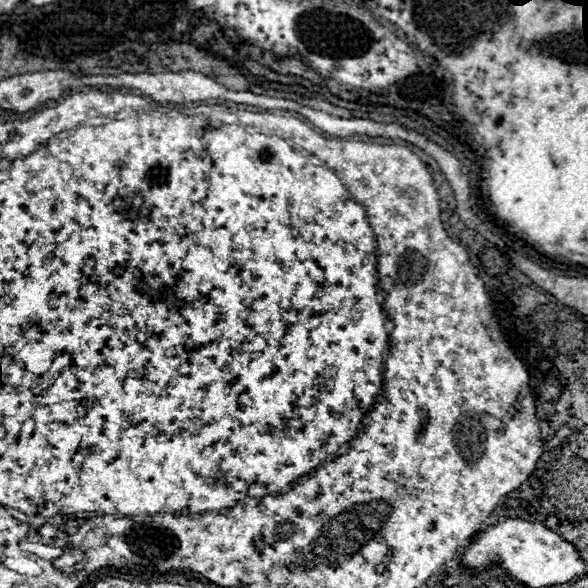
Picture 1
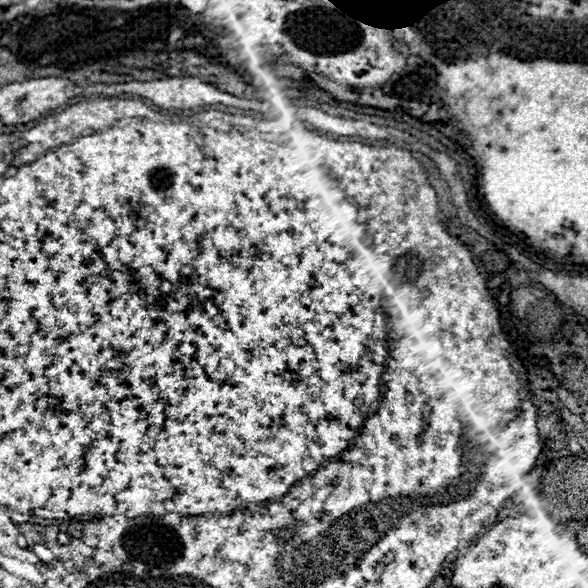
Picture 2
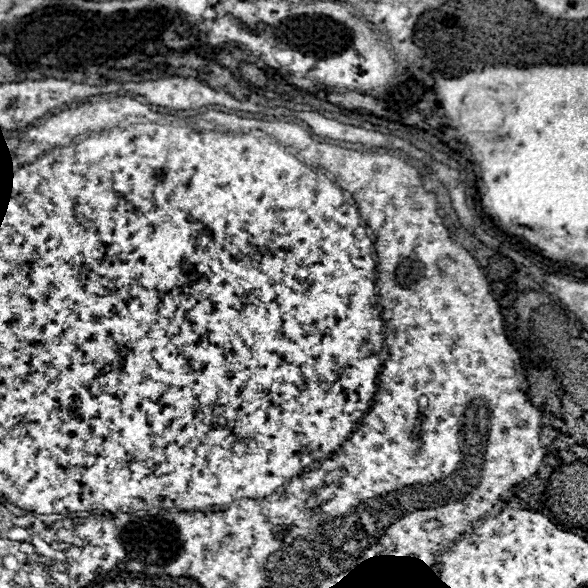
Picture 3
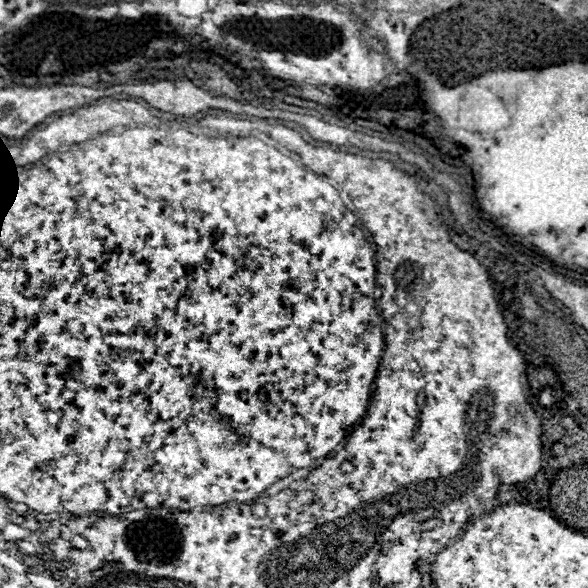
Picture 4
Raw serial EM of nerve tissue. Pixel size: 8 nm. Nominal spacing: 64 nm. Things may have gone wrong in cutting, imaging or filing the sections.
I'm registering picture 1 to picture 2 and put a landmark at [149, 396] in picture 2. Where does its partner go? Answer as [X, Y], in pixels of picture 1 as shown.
[147, 393]

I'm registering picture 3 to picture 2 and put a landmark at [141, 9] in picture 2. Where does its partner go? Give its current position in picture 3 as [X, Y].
[139, 6]

